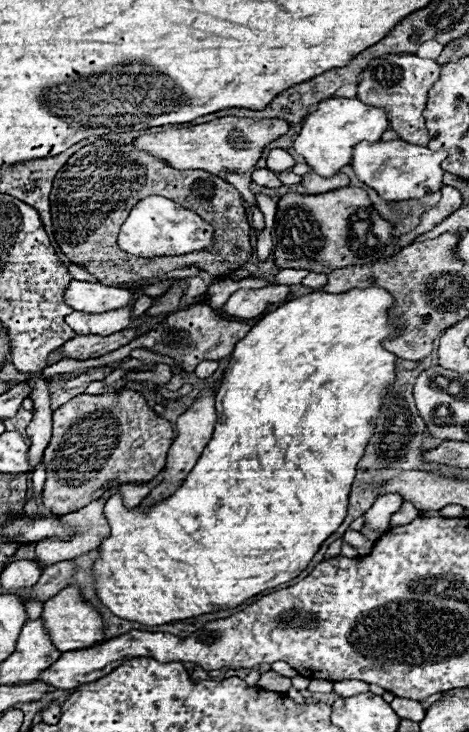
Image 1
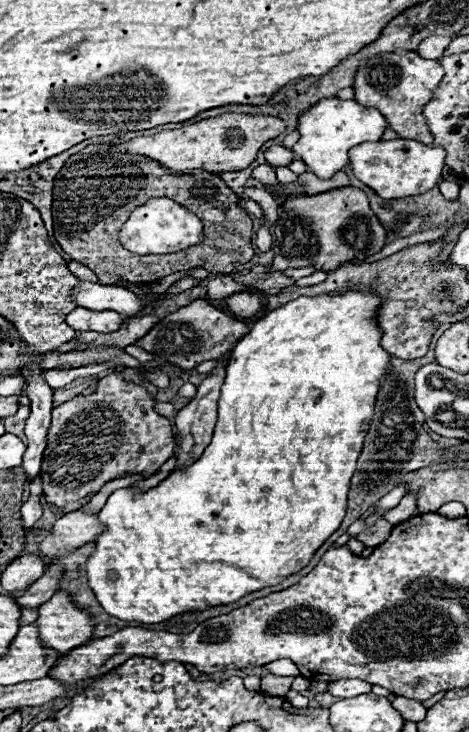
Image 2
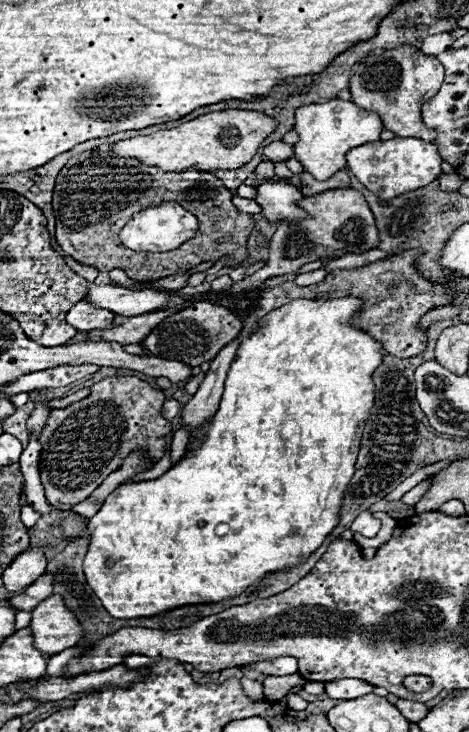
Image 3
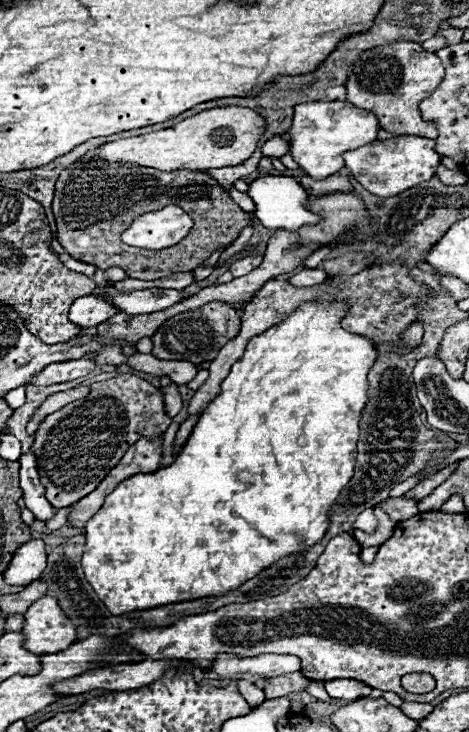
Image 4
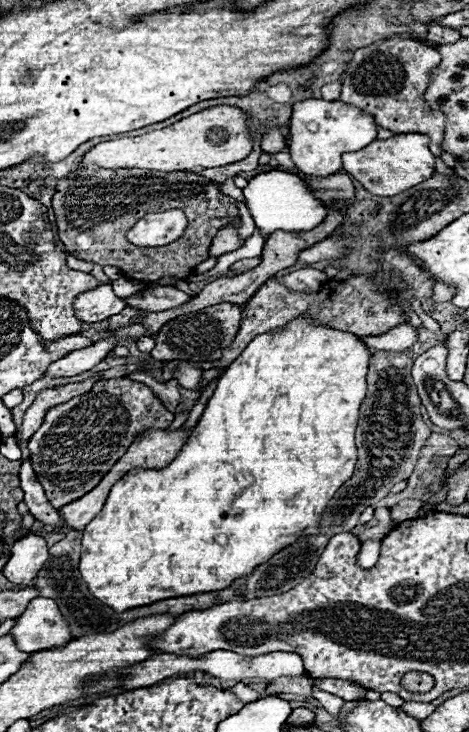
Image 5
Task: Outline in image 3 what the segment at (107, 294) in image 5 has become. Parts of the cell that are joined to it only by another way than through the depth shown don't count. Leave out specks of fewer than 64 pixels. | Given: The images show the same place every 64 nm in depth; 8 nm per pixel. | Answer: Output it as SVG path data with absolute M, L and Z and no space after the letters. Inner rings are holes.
M80 300L76 302L76 306L66 314L68 324L72 324L78 332L90 332L90 330L106 330L112 328L114 324L114 312L104 310L104 308L94 308L88 302Z

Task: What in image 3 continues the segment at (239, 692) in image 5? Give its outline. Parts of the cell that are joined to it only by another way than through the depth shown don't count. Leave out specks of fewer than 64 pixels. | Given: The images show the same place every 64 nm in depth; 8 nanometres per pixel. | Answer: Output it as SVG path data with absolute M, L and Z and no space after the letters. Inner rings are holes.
M242 678L242 688L250 698L264 698L262 694L262 686L258 680L250 680L250 678Z

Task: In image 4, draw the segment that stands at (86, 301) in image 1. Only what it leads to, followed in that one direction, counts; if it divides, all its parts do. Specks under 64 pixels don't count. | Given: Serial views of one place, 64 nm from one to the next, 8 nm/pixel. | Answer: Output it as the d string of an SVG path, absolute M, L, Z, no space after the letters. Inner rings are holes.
M114 286L96 288L94 292L104 292L112 304L120 312L126 314L152 314L166 310L182 300L178 290L166 290L166 288L148 288L148 290L134 290L134 292L118 292Z

